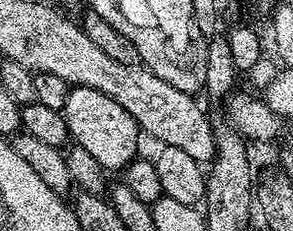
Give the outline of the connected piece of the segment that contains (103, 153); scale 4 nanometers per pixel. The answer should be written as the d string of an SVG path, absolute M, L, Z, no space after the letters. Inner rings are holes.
M76 85L68 88L65 107L61 112L70 140L78 148L89 151L89 155L93 155L93 159L97 159L103 169L122 171L130 161L140 156L139 124L135 122L133 115L129 115L129 111L125 111L125 107L121 107L121 103L117 103L109 95L93 91L93 87Z

